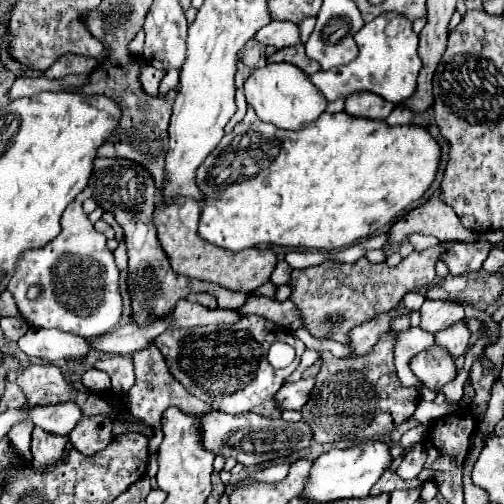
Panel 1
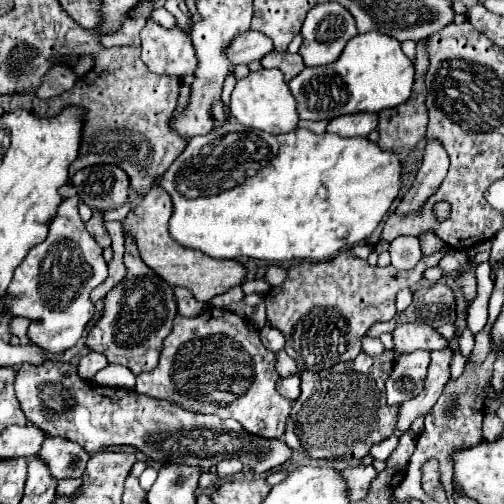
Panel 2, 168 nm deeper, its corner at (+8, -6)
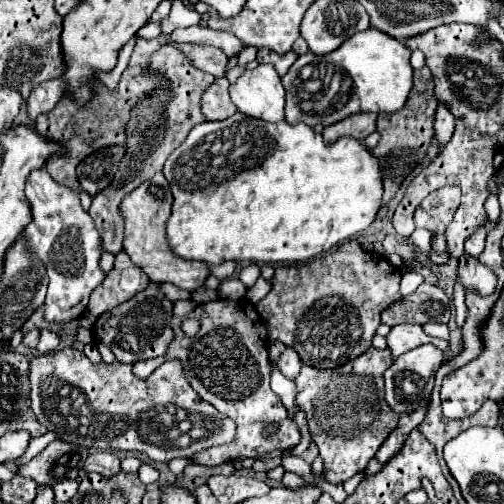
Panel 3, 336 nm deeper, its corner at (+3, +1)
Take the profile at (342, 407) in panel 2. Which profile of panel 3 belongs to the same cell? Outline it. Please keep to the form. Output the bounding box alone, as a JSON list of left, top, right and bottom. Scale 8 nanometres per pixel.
[295,349,399,485]

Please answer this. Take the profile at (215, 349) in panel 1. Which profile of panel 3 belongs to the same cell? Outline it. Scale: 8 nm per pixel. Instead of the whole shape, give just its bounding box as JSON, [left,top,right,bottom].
[133,299,301,465]

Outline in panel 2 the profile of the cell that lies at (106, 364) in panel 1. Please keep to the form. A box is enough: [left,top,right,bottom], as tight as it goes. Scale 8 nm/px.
[78,352,108,380]

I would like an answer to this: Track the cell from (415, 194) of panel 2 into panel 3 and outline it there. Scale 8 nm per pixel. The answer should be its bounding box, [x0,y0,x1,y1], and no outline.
[435,101,453,147]

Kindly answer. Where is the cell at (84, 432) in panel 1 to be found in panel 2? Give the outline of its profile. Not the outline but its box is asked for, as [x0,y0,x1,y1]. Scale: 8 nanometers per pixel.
[38,436,90,478]

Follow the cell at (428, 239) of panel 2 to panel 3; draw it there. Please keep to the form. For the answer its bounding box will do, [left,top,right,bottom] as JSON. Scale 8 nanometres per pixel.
[415,187,461,253]

